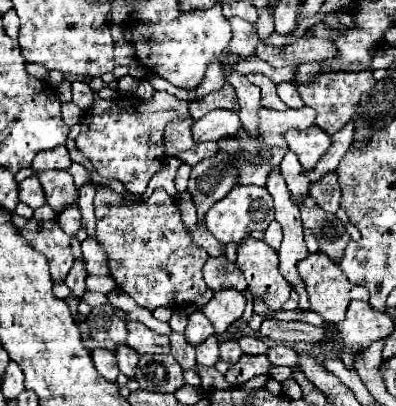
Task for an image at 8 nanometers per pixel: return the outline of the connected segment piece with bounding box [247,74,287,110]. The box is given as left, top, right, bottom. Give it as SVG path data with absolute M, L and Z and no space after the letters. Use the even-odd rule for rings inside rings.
M247 74L247 80L251 80L251 84L261 88L261 100L265 108L275 108L275 110L287 110L287 104L277 96L275 84L263 76L263 74Z

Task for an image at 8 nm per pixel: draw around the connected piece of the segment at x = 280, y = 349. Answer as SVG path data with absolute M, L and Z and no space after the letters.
M285 344L271 346L267 356L269 356L271 364L275 364L275 366L299 366L299 354Z

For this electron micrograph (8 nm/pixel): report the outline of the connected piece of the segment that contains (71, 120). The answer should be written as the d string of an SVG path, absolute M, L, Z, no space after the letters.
M69 102L69 104L61 104L61 118L67 126L73 126L81 120L81 110L77 108L77 104Z

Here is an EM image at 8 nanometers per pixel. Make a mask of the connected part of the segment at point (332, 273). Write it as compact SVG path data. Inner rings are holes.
M311 252L307 258L303 258L297 264L297 270L299 270L299 276L307 288L307 294L309 294L309 310L317 312L329 324L337 324L339 320L343 320L347 304L351 300L355 300L355 298L369 300L367 288L349 282L347 276L343 276L343 272L339 272L339 266L333 260L329 260L323 252Z

